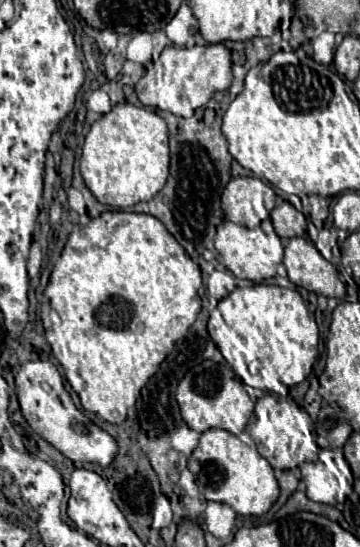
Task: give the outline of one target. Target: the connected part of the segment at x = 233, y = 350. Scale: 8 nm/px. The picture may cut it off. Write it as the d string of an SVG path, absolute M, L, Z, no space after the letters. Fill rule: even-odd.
M254 284L250 288L236 288L230 296L222 298L208 320L208 332L222 352L226 362L242 378L244 384L260 388L264 392L276 392L282 396L282 384L296 386L312 370L312 364L318 356L318 326L314 316L308 312L298 290L272 286L272 284Z

